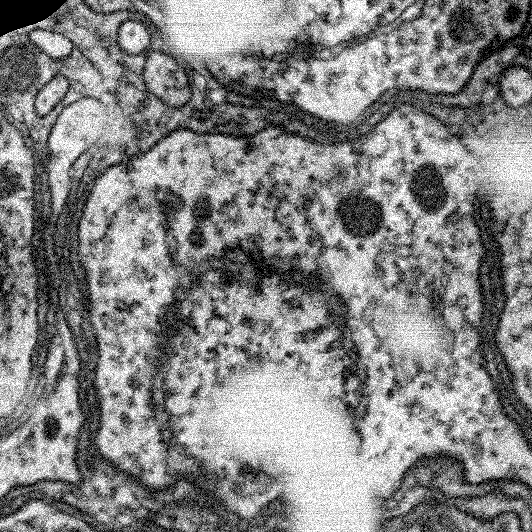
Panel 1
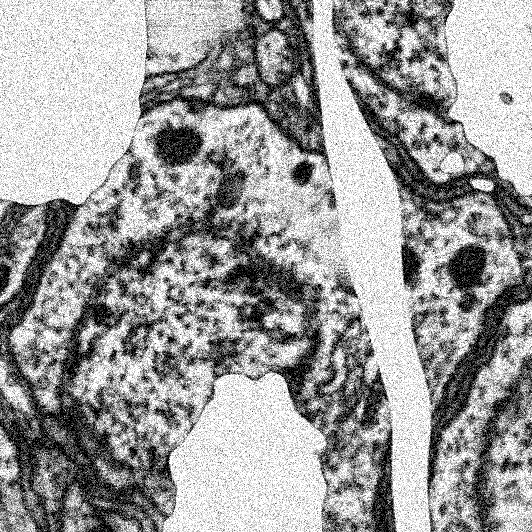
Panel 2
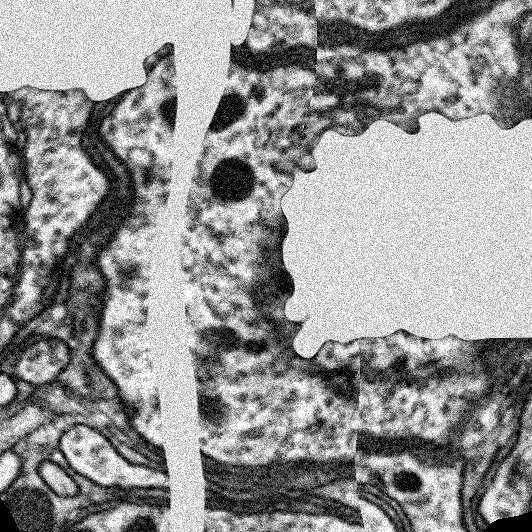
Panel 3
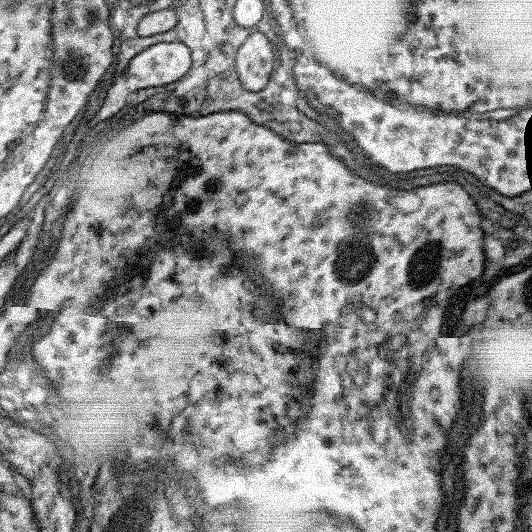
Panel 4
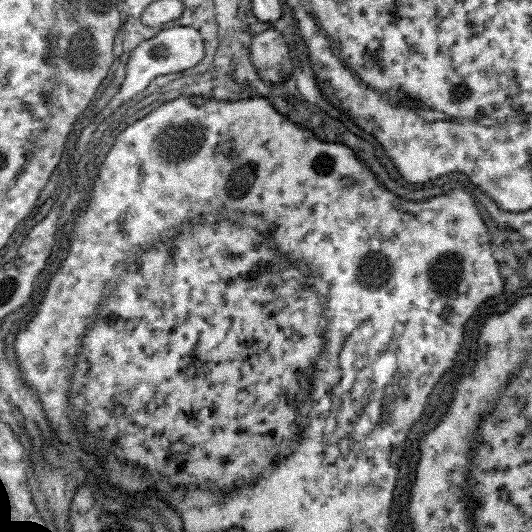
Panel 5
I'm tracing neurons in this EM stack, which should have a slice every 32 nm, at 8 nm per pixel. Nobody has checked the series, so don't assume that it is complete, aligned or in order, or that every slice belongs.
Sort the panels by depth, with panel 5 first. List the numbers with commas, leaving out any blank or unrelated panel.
5, 2, 3, 1, 4

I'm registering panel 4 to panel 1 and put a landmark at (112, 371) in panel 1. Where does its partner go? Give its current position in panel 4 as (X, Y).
(50, 285)

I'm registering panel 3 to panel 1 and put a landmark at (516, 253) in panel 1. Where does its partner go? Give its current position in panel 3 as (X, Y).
(303, 30)

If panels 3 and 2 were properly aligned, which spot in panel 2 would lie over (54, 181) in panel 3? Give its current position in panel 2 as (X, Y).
(452, 144)

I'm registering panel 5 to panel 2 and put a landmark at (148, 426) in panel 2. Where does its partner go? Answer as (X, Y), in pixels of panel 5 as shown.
(166, 425)

